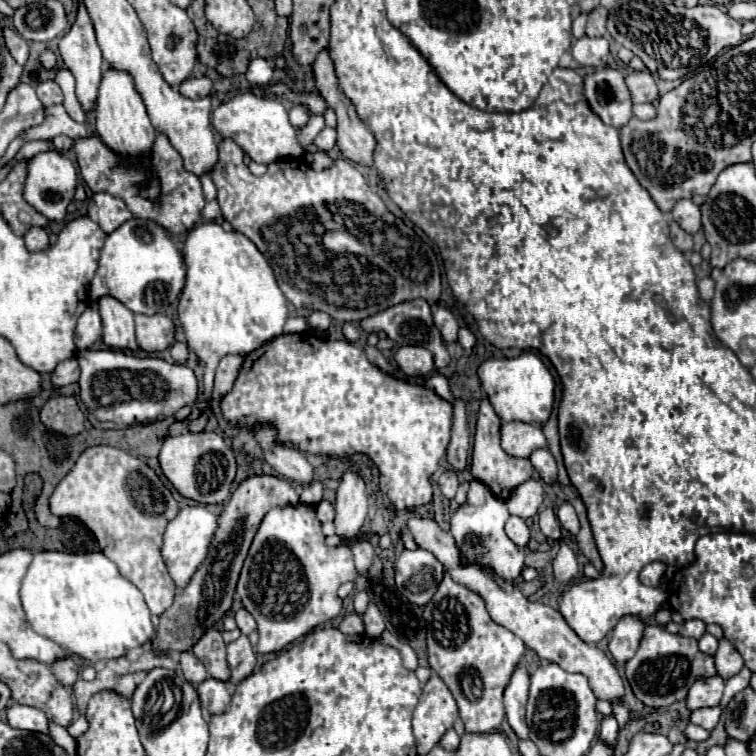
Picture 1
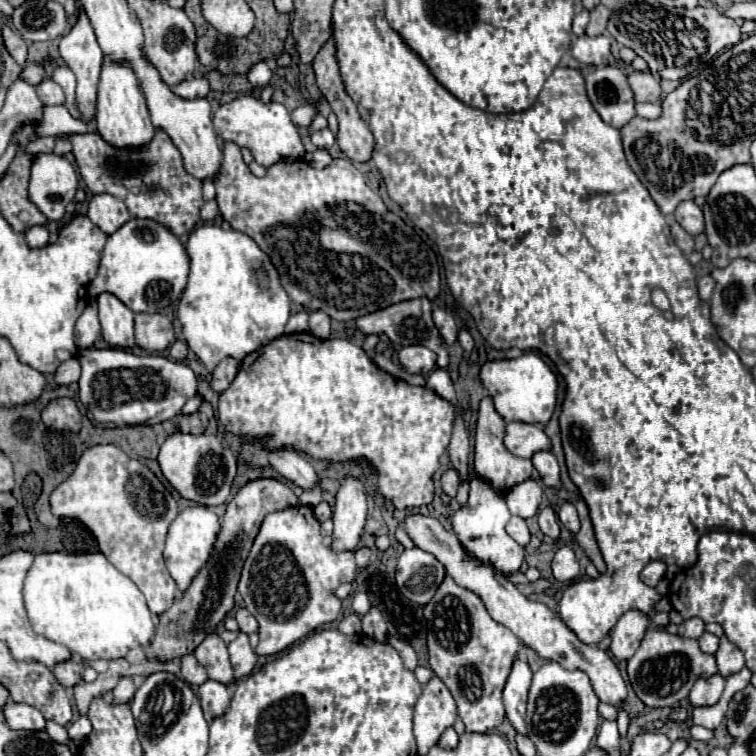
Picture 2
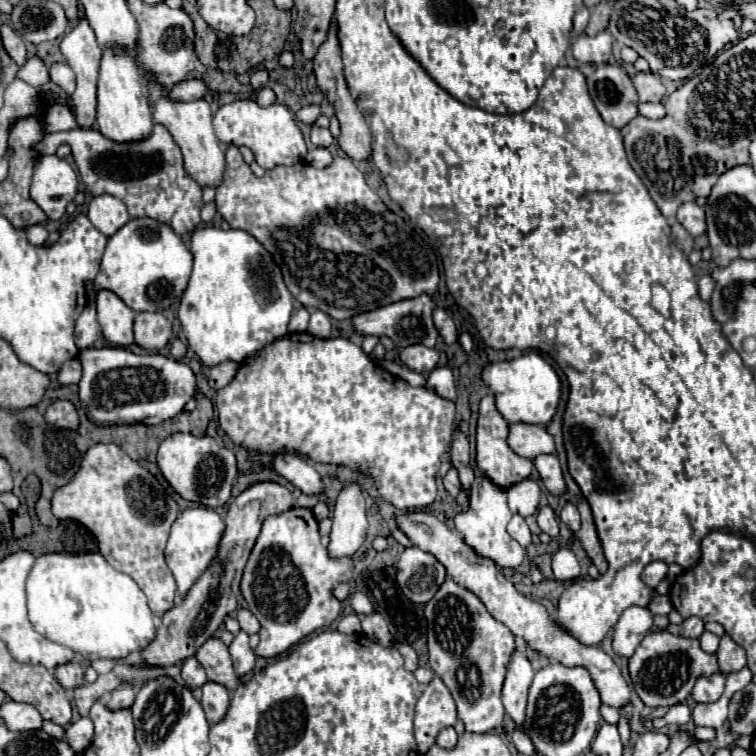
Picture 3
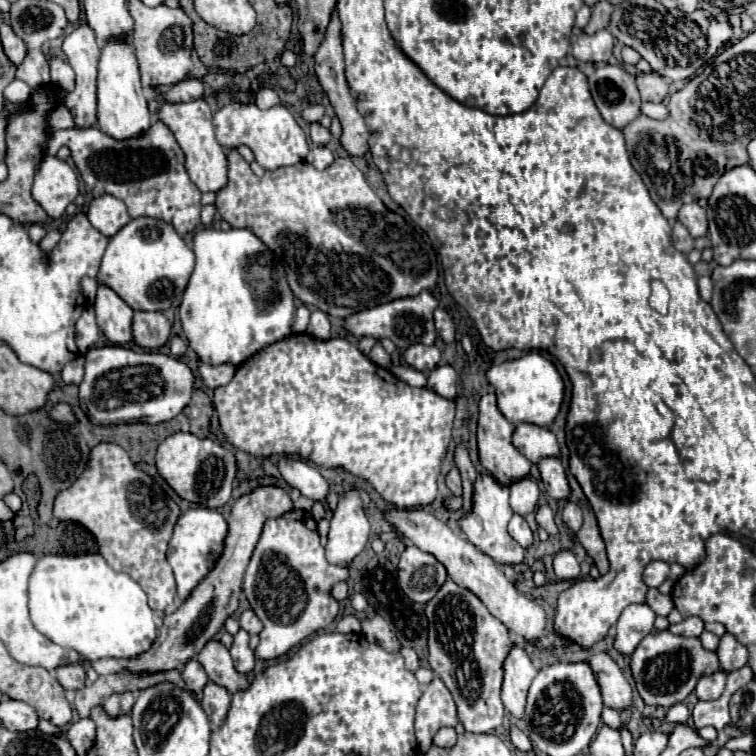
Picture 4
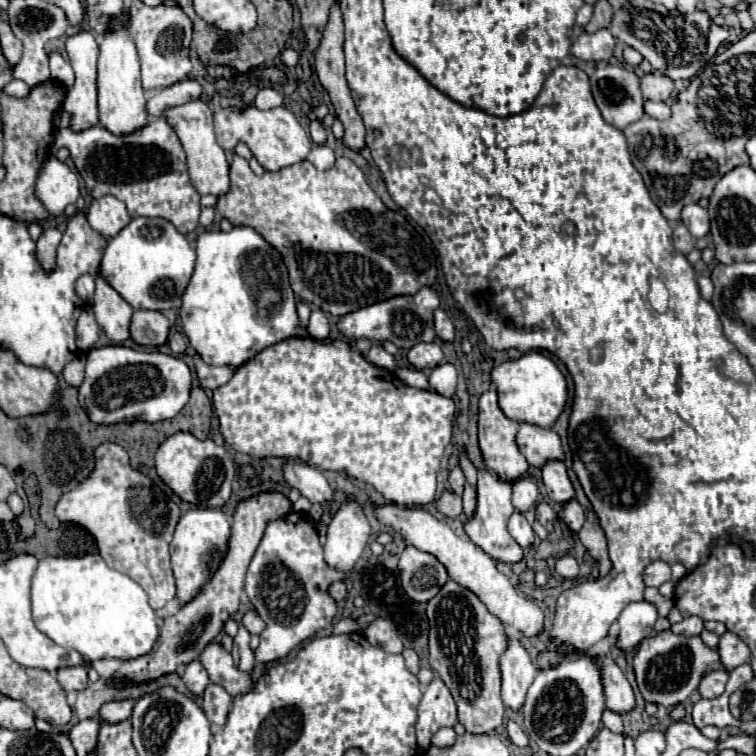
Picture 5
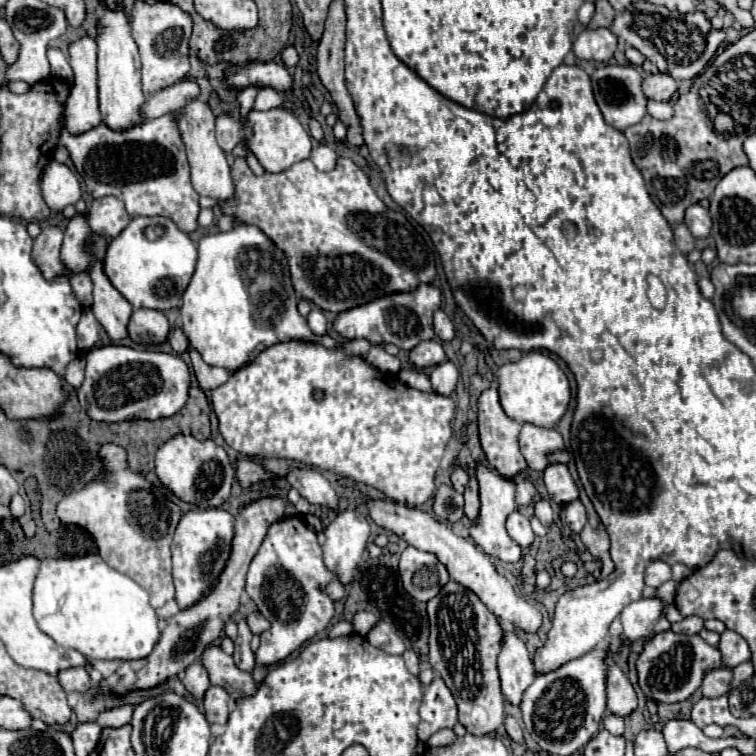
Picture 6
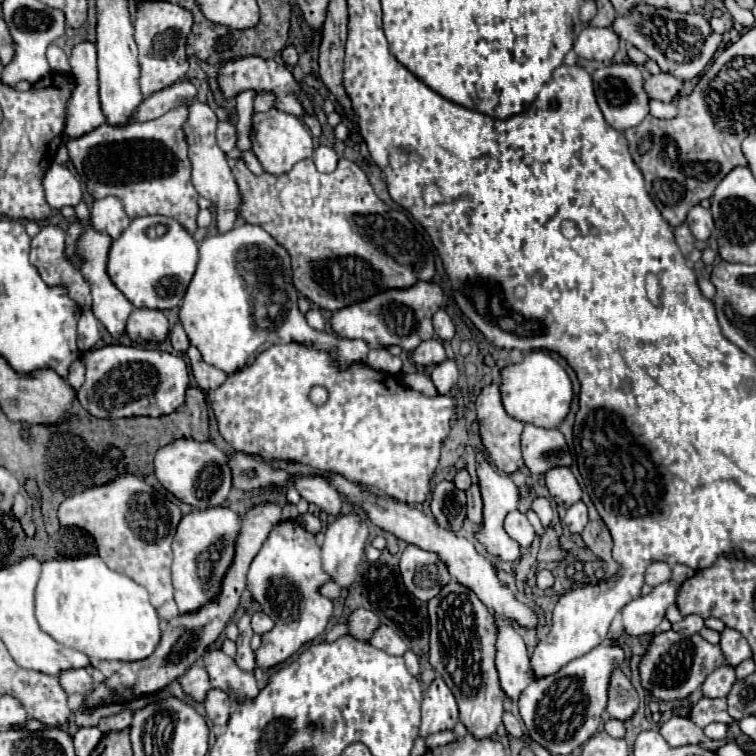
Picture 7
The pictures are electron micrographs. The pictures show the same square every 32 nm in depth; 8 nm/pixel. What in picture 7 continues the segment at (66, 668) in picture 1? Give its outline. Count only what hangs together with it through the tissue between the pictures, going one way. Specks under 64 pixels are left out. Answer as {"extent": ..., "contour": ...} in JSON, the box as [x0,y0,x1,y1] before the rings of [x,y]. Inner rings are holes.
{"extent":[60,668,94,694],"contour":[[[74,668],[74,670],[64,670],[60,674],[60,686],[66,690],[66,694],[78,692],[78,694],[88,694],[92,692],[94,684],[86,668]]]}

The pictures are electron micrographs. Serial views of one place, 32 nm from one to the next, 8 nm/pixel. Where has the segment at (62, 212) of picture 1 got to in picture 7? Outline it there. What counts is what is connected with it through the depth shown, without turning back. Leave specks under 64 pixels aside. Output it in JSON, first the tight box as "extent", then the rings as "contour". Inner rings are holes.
{"extent":[42,164,82,210],"contour":[[[50,164],[50,168],[44,174],[42,186],[46,192],[46,202],[54,210],[60,210],[64,206],[76,206],[82,200],[80,182],[62,164]]]}

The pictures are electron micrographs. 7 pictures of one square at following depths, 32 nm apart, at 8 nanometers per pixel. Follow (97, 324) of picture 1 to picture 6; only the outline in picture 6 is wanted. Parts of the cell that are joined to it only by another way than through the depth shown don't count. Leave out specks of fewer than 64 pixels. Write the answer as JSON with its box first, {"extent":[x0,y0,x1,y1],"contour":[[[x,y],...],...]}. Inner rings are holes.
{"extent":[76,308,98,352],"contour":[[[86,308],[82,312],[76,332],[78,332],[78,348],[82,352],[88,352],[96,344],[96,340],[98,340],[98,322],[96,322],[96,318],[94,318],[90,308]]]}

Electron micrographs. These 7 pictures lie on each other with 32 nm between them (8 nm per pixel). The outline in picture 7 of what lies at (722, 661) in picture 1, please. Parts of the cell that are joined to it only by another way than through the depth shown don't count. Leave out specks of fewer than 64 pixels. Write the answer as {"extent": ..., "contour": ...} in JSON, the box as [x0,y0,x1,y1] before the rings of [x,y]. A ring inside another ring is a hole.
{"extent":[720,628,752,666],"contour":[[[726,628],[726,630],[722,632],[720,648],[722,648],[722,652],[724,652],[726,664],[730,664],[730,666],[738,666],[740,662],[744,662],[746,658],[752,656],[752,650],[750,650],[746,638],[744,638],[740,632],[732,630],[732,628]]]}

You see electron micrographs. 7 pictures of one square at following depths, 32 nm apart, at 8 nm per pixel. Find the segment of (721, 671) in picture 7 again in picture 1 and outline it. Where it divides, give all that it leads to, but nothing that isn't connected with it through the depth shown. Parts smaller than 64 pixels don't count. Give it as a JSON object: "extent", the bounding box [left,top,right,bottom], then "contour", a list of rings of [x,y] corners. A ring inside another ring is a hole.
{"extent":[686,676,724,712],"contour":[[[720,676],[696,680],[686,696],[686,708],[694,712],[698,708],[718,706],[722,700],[722,692],[724,692],[724,680]]]}

